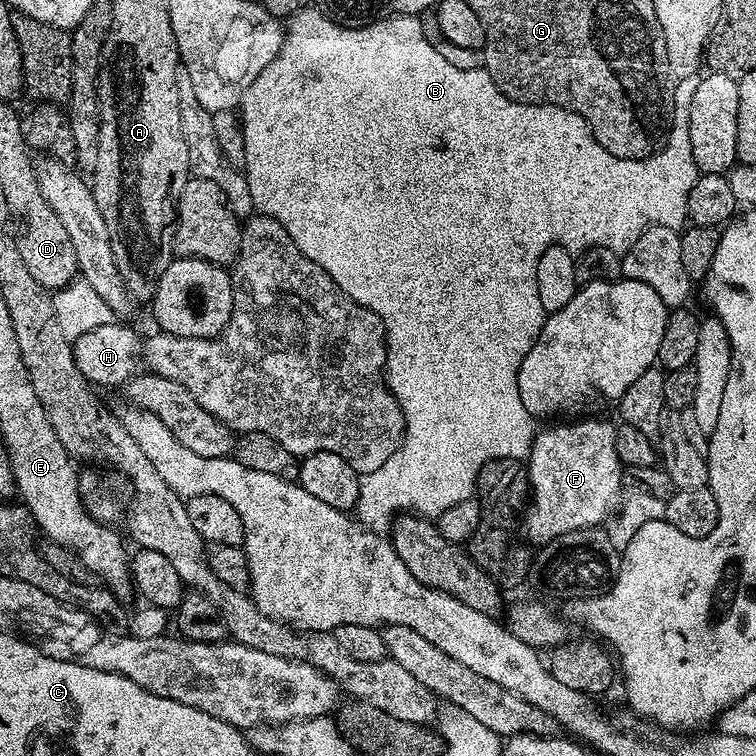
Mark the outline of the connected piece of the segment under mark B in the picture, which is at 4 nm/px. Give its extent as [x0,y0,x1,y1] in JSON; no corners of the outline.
[242,6,698,534]

